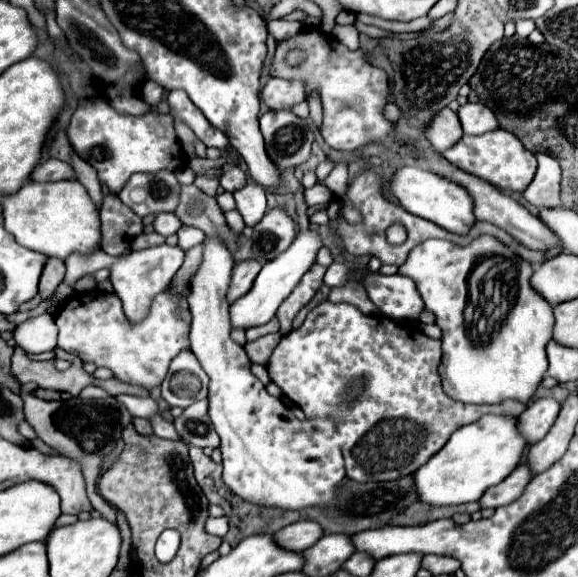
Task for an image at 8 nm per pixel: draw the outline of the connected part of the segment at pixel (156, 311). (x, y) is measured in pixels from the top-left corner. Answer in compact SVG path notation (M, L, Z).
M201 245L185 253L185 261L173 279L179 289L179 295L171 297L163 293L153 297L147 317L137 323L125 317L123 303L117 295L95 293L95 291L77 293L69 301L65 301L61 311L57 311L57 317L55 317L55 323L59 327L57 345L67 353L79 357L81 361L111 369L115 377L125 383L135 383L135 385L143 385L145 389L153 389L165 379L171 359L181 349L189 347L189 341L187 341L189 327L177 315L177 303L183 297L187 283L191 281L199 263L201 263Z

